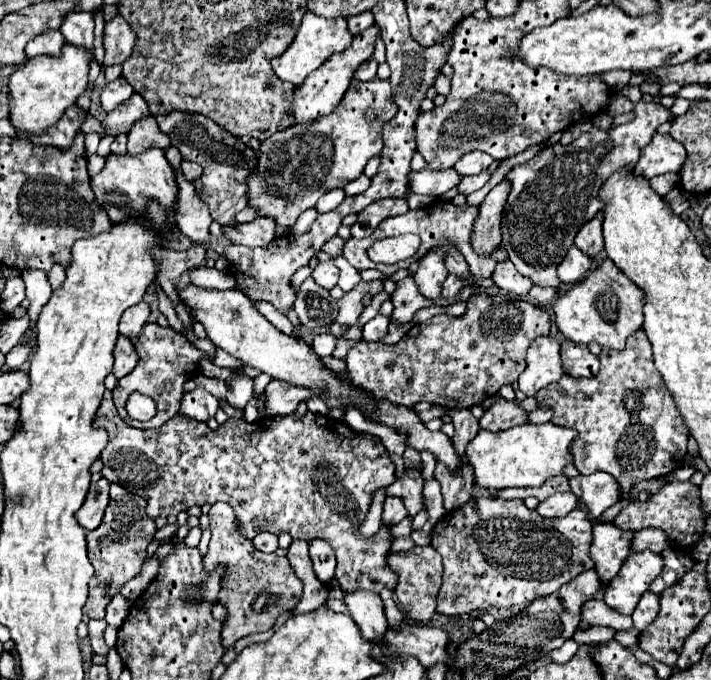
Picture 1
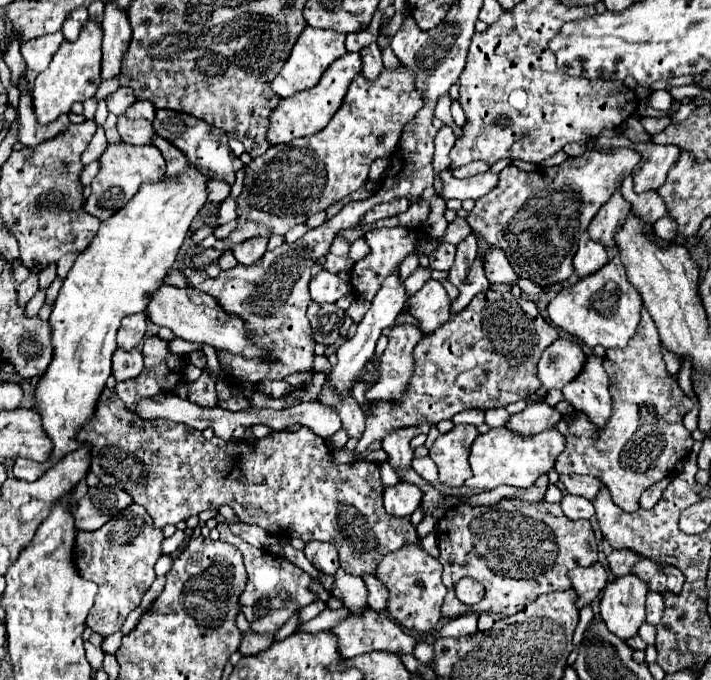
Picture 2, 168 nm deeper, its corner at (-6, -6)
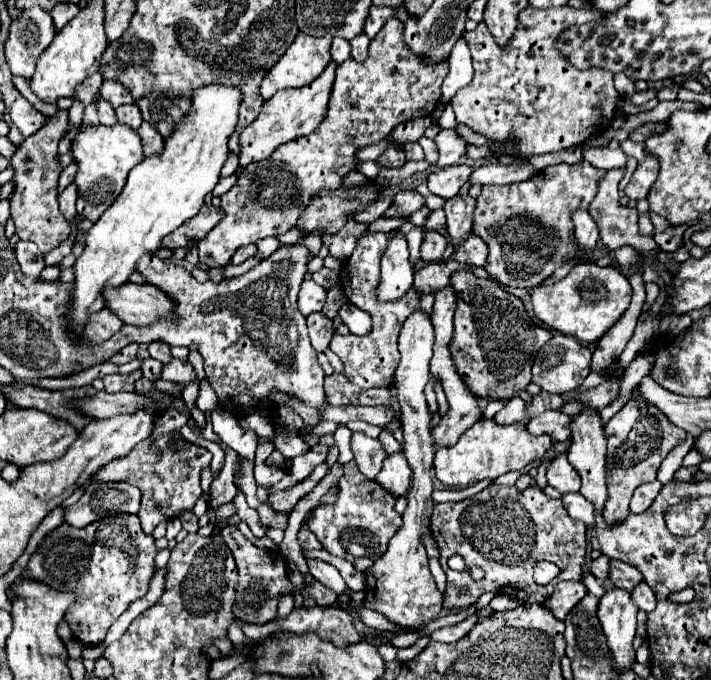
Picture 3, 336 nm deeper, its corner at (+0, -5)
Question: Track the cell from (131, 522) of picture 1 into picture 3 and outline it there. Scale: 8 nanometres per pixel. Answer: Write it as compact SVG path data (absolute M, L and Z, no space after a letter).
M121 513L99 519L83 529L75 529L67 523L59 525L41 541L21 577L77 593L77 601L69 607L65 621L69 623L75 639L83 645L97 645L105 639L117 617L135 599L147 593L149 581L155 573L155 555L155 539L141 531L139 517Z

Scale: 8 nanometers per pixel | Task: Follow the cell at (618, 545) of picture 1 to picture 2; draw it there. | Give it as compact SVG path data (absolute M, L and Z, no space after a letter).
M593 564L589 568L575 568L569 570L569 580L571 580L571 588L577 594L577 608L583 608L587 604L591 604L597 594L607 586L607 568L603 564Z

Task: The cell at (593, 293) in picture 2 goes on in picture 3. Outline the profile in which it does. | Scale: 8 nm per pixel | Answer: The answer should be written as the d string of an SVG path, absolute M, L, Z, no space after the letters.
M593 261L577 263L567 277L551 287L539 287L531 293L535 315L553 331L571 335L581 343L597 343L627 311L631 303L631 285L613 265L599 267Z

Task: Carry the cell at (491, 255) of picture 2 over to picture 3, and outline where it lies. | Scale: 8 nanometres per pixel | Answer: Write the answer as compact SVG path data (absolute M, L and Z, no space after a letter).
M469 235L455 251L455 259L467 265L479 265L483 267L487 263L487 243L477 237L477 235Z

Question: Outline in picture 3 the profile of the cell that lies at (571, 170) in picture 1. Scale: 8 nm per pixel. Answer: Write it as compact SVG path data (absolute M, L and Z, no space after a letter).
M587 161L559 163L537 171L535 177L511 185L485 185L477 197L473 233L489 245L485 269L503 285L535 287L557 267L577 257L571 215L595 199L599 179L607 173Z

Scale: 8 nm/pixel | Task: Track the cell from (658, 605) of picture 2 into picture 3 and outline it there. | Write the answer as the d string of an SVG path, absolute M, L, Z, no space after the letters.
M645 581L639 583L639 585L631 591L631 597L633 597L635 605L637 605L639 609L647 611L647 613L651 613L651 609L655 609L655 605L657 605L655 593L653 593L653 589L651 589Z

